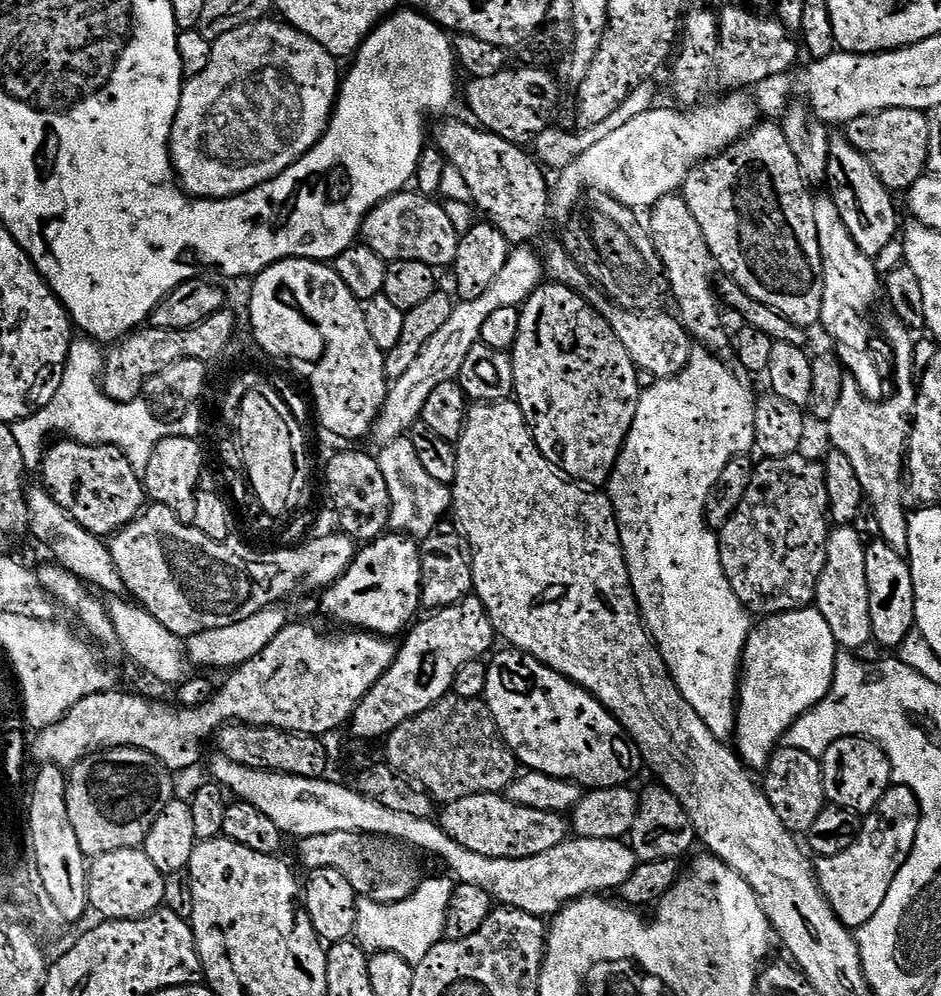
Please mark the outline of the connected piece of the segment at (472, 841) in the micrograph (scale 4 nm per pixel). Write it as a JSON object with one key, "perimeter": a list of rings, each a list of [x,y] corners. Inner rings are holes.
{"perimeter":[[[479,792],[476,796],[458,798],[445,803],[443,808],[444,813],[438,816],[440,828],[454,842],[486,858],[528,858],[558,846],[570,836],[569,827],[561,815],[516,805],[503,795],[491,792]]]}

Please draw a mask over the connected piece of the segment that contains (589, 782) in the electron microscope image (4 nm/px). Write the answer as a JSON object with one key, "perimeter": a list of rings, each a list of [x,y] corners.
{"perimeter":[[[504,646],[501,652],[493,651],[486,660],[482,700],[488,703],[487,715],[499,739],[525,769],[572,781],[588,790],[614,788],[625,783],[632,768],[634,748],[620,721],[591,692],[573,684],[540,660],[511,646]]]}

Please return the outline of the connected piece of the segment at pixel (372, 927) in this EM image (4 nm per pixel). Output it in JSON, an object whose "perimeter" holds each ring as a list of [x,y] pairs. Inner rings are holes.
{"perimeter":[[[440,878],[424,879],[406,900],[380,904],[376,900],[359,899],[355,903],[354,929],[355,941],[368,952],[392,952],[402,957],[408,964],[416,965],[424,959],[431,946],[443,937],[445,915],[451,901],[453,885]],[[418,914],[425,914],[426,922],[418,926]]]}

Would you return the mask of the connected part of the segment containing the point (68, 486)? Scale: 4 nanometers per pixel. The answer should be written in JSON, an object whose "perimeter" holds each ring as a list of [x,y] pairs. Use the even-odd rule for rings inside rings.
{"perimeter":[[[57,439],[58,451],[49,449],[43,453],[48,459],[48,482],[52,484],[51,492],[56,492],[58,506],[64,504],[62,510],[80,527],[88,524],[86,530],[91,532],[94,528],[100,528],[105,534],[113,533],[116,529],[123,527],[133,516],[139,515],[145,507],[146,488],[141,477],[132,472],[132,466],[126,456],[114,445],[84,445],[72,439]]]}

